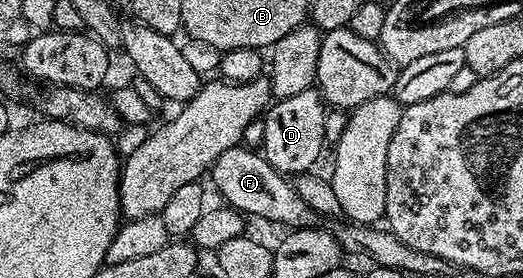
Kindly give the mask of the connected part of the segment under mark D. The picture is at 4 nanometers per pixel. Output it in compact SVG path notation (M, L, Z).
M317 88L300 91L300 95L288 95L275 100L264 114L262 126L264 139L260 146L268 163L284 175L297 175L311 172L314 164L322 157L322 149L327 148L324 135L324 119L328 106L322 100Z

